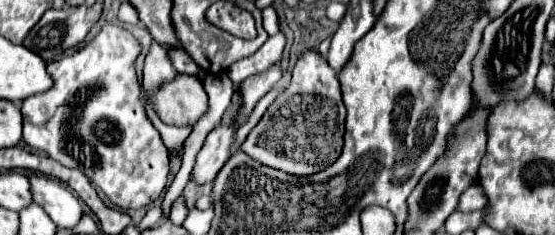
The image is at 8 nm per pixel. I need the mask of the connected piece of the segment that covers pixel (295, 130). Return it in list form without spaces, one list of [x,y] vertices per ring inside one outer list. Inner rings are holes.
[[[311,48],[299,56],[289,88],[267,108],[259,124],[241,144],[241,150],[265,166],[293,176],[311,176],[325,170],[341,156],[343,134],[345,106],[341,100],[337,72],[329,68],[327,58]],[[321,148],[325,148],[325,164],[321,164]]]

